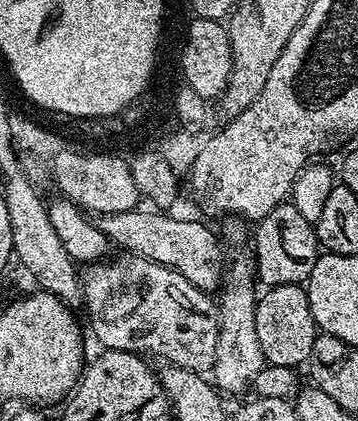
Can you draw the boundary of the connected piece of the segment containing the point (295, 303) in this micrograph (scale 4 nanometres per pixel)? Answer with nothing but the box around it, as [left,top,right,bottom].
[256,285,319,366]

